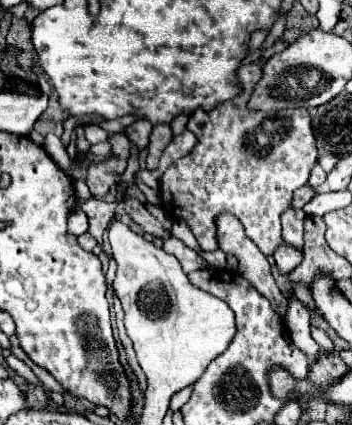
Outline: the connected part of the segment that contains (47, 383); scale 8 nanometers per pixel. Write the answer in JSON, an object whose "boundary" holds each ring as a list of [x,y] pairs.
{"boundary":[[[29,357],[28,361],[23,361],[26,363],[33,371],[33,373],[40,379],[43,386],[49,390],[49,391],[56,391],[60,394],[64,395],[66,392],[62,388],[62,386],[46,371],[45,369],[42,369],[41,367],[38,367]]]}

